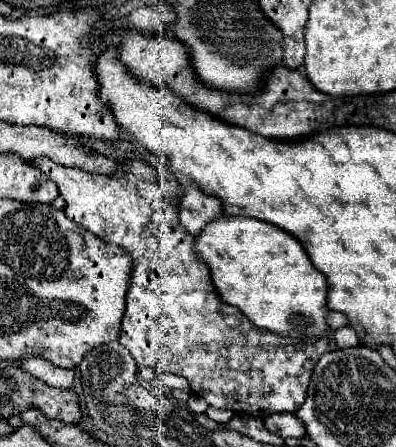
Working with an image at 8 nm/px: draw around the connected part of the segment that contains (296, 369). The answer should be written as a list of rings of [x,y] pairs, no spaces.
[[[48,158],[34,160],[34,166],[44,170],[58,184],[60,196],[66,200],[64,212],[68,214],[68,218],[72,218],[78,226],[90,230],[100,240],[118,244],[132,254],[134,268],[130,290],[126,294],[126,312],[122,318],[118,342],[134,356],[138,368],[148,366],[154,372],[170,372],[184,376],[190,384],[190,390],[214,408],[248,414],[248,406],[256,404],[256,410],[268,414],[296,412],[298,406],[306,400],[310,374],[320,356],[324,352],[358,344],[356,332],[350,326],[334,330],[328,336],[290,338],[260,330],[252,326],[250,320],[234,306],[222,304],[210,282],[208,268],[194,256],[194,236],[186,230],[180,230],[180,224],[176,222],[174,198],[180,198],[180,182],[176,178],[160,182],[160,174],[156,174],[156,168],[148,166],[146,162],[136,162],[136,166],[132,166],[132,178],[128,178],[128,182],[120,182],[118,178],[104,178],[104,174],[88,174],[84,170],[56,166]]]

